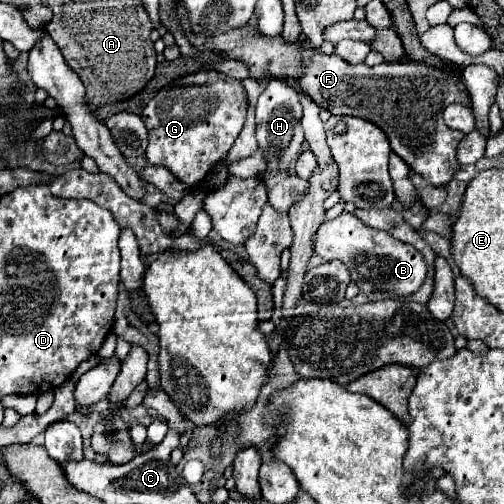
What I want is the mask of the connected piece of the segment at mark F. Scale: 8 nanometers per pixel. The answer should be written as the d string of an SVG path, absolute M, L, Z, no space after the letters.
M180 7L174 9L174 15L178 19L178 23L182 25L182 33L188 37L190 45L196 47L198 51L210 51L210 53L218 53L220 57L232 59L232 61L242 61L248 71L250 71L250 79L284 79L284 81L294 81L298 85L298 89L302 89L302 93L306 93L316 105L328 109L332 115L354 115L360 119L368 119L374 125L378 125L390 139L392 151L402 157L406 161L406 165L420 173L422 177L426 177L430 183L434 185L446 185L452 175L460 169L458 161L456 161L456 149L458 143L462 139L462 133L458 133L456 129L450 129L444 125L442 113L446 109L446 105L450 103L470 103L470 93L466 89L466 83L462 79L458 79L456 75L452 75L450 71L444 71L440 67L434 65L426 65L426 63L412 63L412 61L396 61L396 63L382 63L382 65L350 65L346 63L342 57L338 57L336 53L322 53L318 47L306 47L302 45L302 41L298 43L288 43L282 35L278 37L266 37L264 33L260 33L260 29L254 25L244 25L240 29L232 29L228 33L222 35L214 35L214 37L200 37L200 35L192 35L190 31L190 21L188 21L188 13Z

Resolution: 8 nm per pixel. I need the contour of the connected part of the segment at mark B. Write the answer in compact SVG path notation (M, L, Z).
M342 213L336 219L326 219L316 231L314 251L324 261L340 259L344 265L348 265L354 283L366 293L380 289L396 295L410 295L420 289L426 277L426 263L412 245L406 245L384 231L364 225L352 213Z

